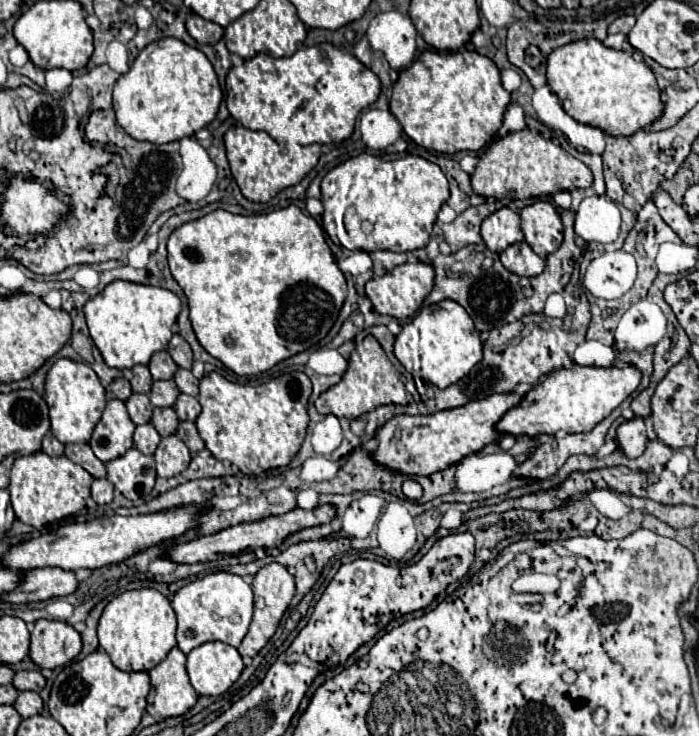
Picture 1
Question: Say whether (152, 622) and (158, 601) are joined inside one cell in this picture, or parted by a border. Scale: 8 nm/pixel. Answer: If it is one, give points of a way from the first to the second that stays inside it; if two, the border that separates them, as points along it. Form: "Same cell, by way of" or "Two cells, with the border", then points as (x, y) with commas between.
Same cell, by way of (152, 610)

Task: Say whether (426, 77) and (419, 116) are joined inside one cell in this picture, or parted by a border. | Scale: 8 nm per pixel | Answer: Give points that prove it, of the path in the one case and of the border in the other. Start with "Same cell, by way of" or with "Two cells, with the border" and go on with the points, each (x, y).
Same cell, by way of (414, 96)

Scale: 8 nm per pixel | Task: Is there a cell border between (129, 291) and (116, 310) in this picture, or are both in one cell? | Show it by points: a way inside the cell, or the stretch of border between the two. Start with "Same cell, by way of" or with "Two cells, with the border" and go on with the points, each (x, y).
Same cell, by way of (123, 302)

